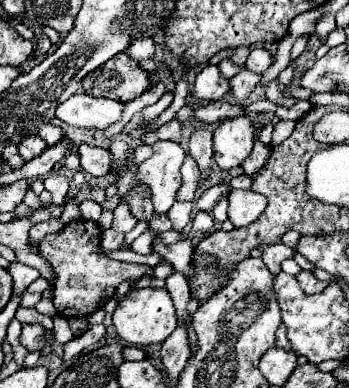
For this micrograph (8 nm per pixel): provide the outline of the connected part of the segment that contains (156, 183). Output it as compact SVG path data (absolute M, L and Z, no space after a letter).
M156 141L152 151L154 153L138 165L136 177L150 187L154 211L158 215L166 215L176 201L176 191L182 185L180 165L186 153L180 143L174 141Z

